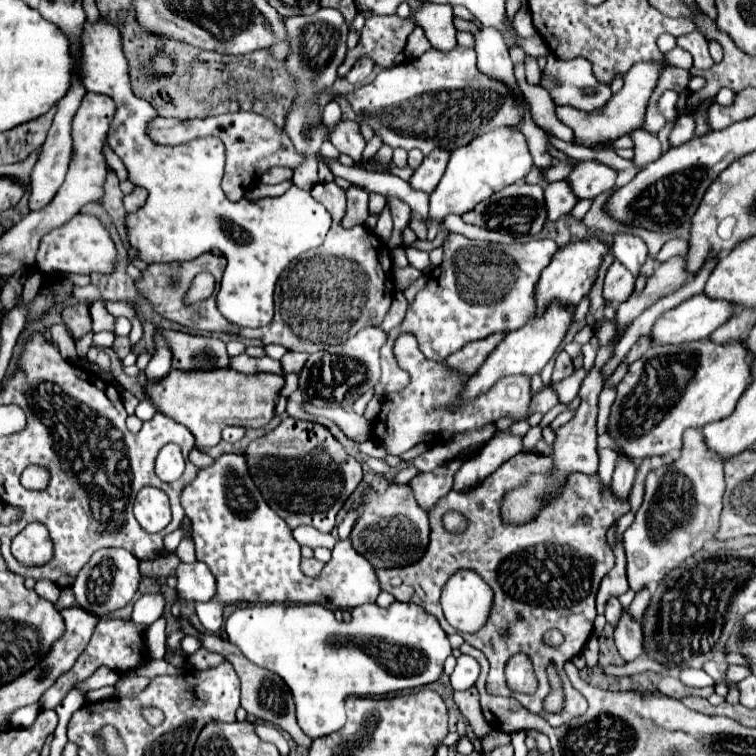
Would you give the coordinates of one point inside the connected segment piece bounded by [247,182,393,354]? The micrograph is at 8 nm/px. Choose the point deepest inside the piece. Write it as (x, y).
(329, 293)

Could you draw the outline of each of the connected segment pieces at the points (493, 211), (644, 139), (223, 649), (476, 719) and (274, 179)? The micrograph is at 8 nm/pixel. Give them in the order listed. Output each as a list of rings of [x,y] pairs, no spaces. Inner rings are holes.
[[[513,184],[509,188],[503,188],[501,192],[493,194],[489,200],[483,200],[473,208],[473,212],[465,212],[461,216],[467,224],[481,226],[485,230],[495,230],[511,236],[535,236],[547,222],[547,208],[545,208],[545,198],[543,198],[543,188],[537,184]]]
[[[635,130],[631,138],[635,142],[635,156],[633,156],[635,170],[641,170],[661,154],[661,144],[653,134],[645,130]]]
[[[179,618],[181,622],[181,630],[185,630],[187,634],[197,634],[203,642],[203,648],[205,650],[211,650],[211,652],[219,652],[221,656],[225,656],[233,666],[235,666],[235,672],[237,676],[241,678],[241,706],[247,710],[247,714],[255,716],[255,718],[261,718],[265,722],[271,722],[279,728],[283,728],[293,740],[297,746],[303,746],[303,748],[311,748],[311,740],[309,736],[305,736],[297,724],[297,718],[295,718],[295,704],[293,704],[293,696],[289,692],[289,688],[285,688],[285,682],[279,678],[279,676],[273,676],[273,672],[265,672],[265,668],[257,668],[253,662],[245,660],[245,656],[241,656],[241,652],[237,652],[237,648],[233,648],[233,644],[229,644],[229,640],[223,640],[219,634],[201,634],[197,632],[187,620]]]
[[[469,688],[469,690],[463,690],[463,692],[455,692],[453,694],[453,700],[459,708],[459,712],[465,716],[465,720],[469,722],[469,726],[473,728],[473,734],[477,740],[483,740],[491,728],[489,724],[485,722],[483,718],[483,712],[481,712],[481,706],[479,706],[479,692],[477,688]]]
[[[271,168],[269,172],[263,174],[261,182],[263,184],[279,184],[279,182],[291,180],[291,178],[293,178],[293,170],[289,170],[289,168]]]

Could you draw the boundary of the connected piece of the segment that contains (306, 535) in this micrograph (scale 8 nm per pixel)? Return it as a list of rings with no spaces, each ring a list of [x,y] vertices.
[[[299,526],[293,530],[293,538],[301,544],[309,548],[317,548],[317,546],[325,546],[329,550],[333,550],[337,538],[333,534],[319,534],[315,528],[309,526]]]

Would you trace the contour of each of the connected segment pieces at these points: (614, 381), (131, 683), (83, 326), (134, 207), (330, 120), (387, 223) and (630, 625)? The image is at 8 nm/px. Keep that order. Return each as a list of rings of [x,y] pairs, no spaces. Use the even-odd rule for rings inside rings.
[[[621,363],[617,370],[604,381],[604,386],[607,386],[608,388],[616,387],[618,383],[624,378],[626,373],[628,372],[628,365]]]
[[[123,676],[119,678],[117,682],[117,692],[115,696],[133,696],[137,692],[143,690],[143,686],[149,684],[151,678],[145,678],[145,676]]]
[[[85,304],[65,306],[61,314],[65,320],[65,326],[69,328],[69,332],[75,340],[83,338],[91,330],[91,316],[89,316],[89,308]]]
[[[135,188],[133,190],[133,194],[129,194],[129,196],[125,196],[125,210],[127,212],[137,212],[143,204],[145,204],[145,200],[147,200],[147,192],[143,190],[143,188]]]
[[[330,101],[325,107],[322,114],[322,122],[325,127],[332,130],[342,119],[342,112],[338,103]]]
[[[387,206],[387,208],[381,212],[379,220],[377,220],[375,234],[377,234],[383,242],[387,242],[387,240],[389,240],[389,236],[391,236],[391,230],[393,230],[393,222],[391,222],[391,212],[389,212],[389,206]]]
[[[623,612],[617,628],[615,628],[615,646],[619,650],[619,656],[623,662],[633,662],[639,658],[643,650],[643,632],[641,626]]]

